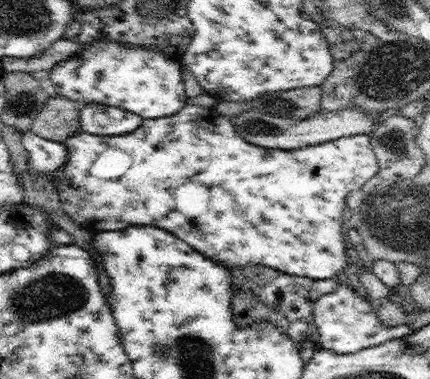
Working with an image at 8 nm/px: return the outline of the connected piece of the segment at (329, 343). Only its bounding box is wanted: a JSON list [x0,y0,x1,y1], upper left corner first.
[313,282,413,353]

